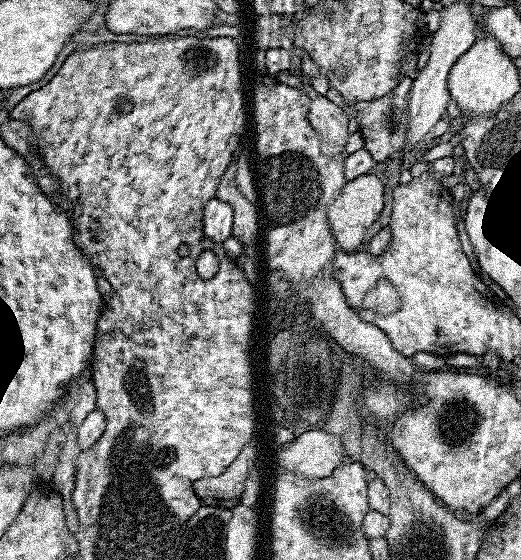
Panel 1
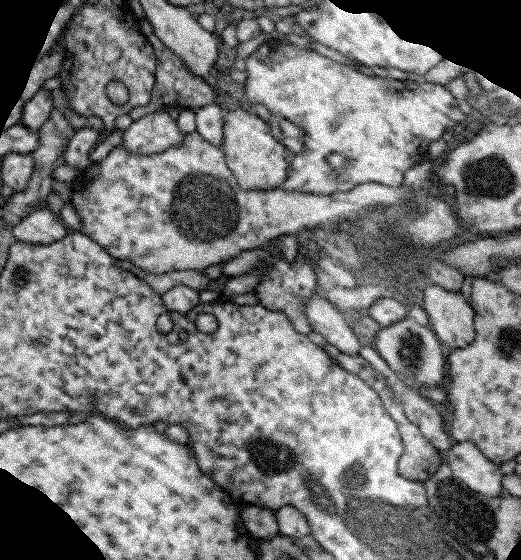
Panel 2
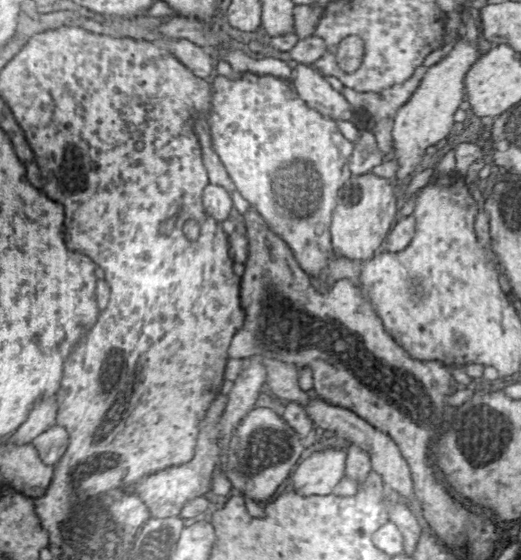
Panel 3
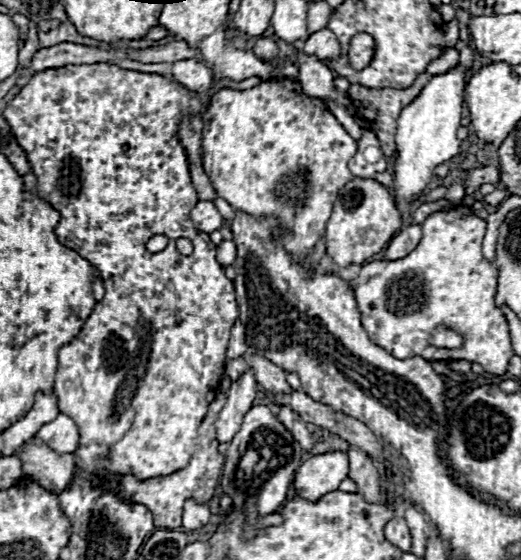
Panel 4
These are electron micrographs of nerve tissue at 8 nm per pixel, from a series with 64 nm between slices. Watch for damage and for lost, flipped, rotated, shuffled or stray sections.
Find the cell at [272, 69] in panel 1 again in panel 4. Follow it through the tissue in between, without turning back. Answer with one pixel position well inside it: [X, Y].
[323, 45]

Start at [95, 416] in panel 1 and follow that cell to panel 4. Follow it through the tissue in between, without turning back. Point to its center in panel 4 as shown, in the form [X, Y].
[61, 434]

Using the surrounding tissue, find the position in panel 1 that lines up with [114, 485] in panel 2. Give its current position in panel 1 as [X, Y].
[25, 265]

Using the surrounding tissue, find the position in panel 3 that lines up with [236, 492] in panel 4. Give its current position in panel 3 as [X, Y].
[232, 483]

